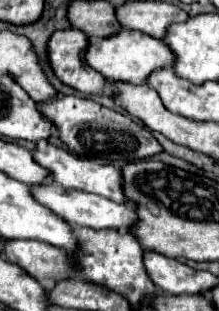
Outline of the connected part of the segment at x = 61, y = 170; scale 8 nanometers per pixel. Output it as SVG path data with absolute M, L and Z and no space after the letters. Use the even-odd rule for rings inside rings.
M48 143L44 151L34 149L32 157L40 167L44 167L50 173L50 181L54 181L54 183L58 183L58 185L62 185L66 189L96 193L96 195L102 195L102 197L106 197L110 201L126 203L126 199L122 195L122 177L118 175L118 169L114 169L112 165L96 163L90 157L78 157L78 155L74 155L74 153L70 153L70 151L62 149L62 147L56 147L52 143Z

